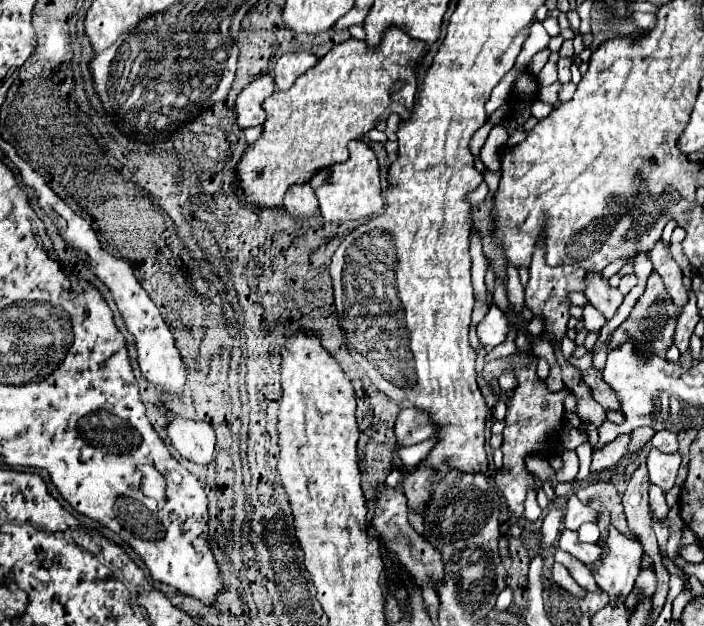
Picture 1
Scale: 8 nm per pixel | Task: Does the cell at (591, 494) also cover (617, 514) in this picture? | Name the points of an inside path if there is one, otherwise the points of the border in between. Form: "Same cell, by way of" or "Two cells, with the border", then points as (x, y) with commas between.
Same cell, by way of (616, 512)

